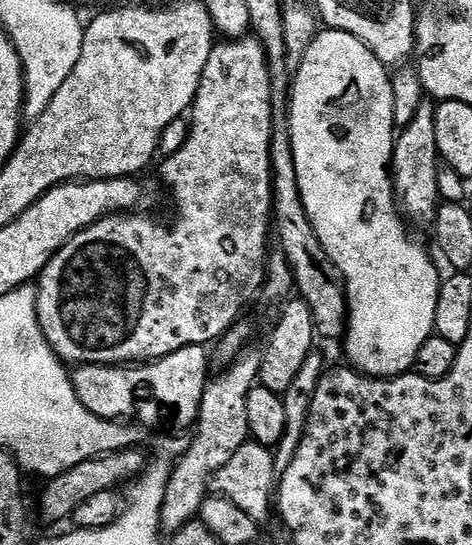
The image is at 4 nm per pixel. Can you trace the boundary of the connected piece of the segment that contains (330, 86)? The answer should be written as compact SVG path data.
M323 28L312 39L312 43L308 47L308 51L304 55L304 59L300 63L300 67L293 70L292 84L288 96L288 124L290 134L292 135L292 151L296 159L296 179L300 179L300 195L304 199L304 211L308 211L308 219L312 219L312 227L316 227L316 235L320 235L320 243L324 243L324 251L328 255L328 259L338 269L338 276L342 278L342 284L346 286L346 312L348 314L348 328L344 334L344 342L346 341L346 357L351 366L357 369L359 373L365 373L367 377L401 377L403 373L409 373L413 370L416 363L416 351L420 351L420 347L424 347L424 343L429 337L435 336L434 324L436 323L436 299L438 298L438 286L440 284L440 276L438 277L438 269L434 266L434 261L430 258L430 253L418 241L413 241L410 238L410 233L407 222L404 220L401 212L396 208L394 200L394 183L390 175L390 160L394 154L394 139L396 136L396 128L393 123L393 83L391 74L388 72L387 66L380 63L380 59L376 59L376 55L372 55L372 51L368 51L368 47L364 47L364 43L360 43L360 39L356 39L356 35L348 35L348 31L340 31L339 29Z

